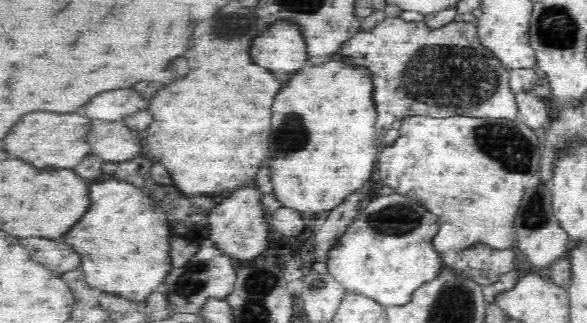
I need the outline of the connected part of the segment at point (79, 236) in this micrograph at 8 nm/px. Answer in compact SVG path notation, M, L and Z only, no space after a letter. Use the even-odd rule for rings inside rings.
M121 179L91 180L87 188L89 188L87 212L66 230L67 234L62 238L79 255L79 268L85 282L92 289L113 293L130 301L143 301L149 293L160 291L163 288L163 280L172 268L169 257L171 246L168 243L171 231L162 207L139 188Z

